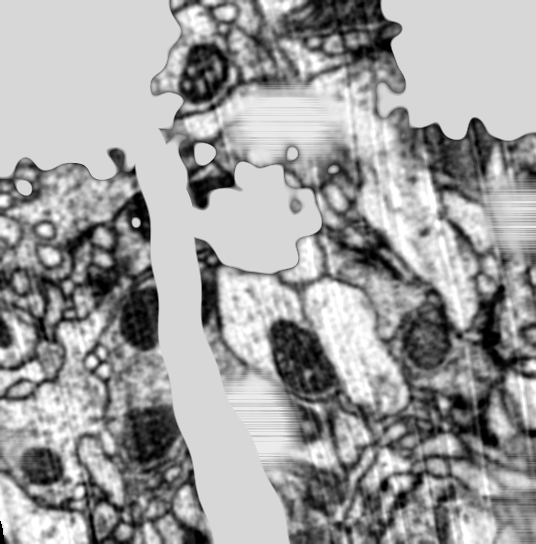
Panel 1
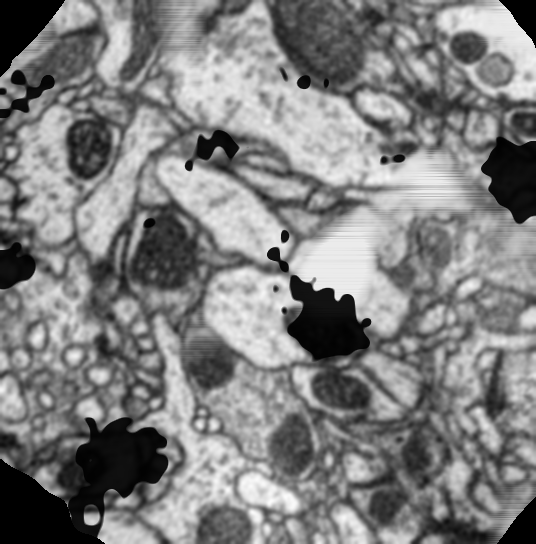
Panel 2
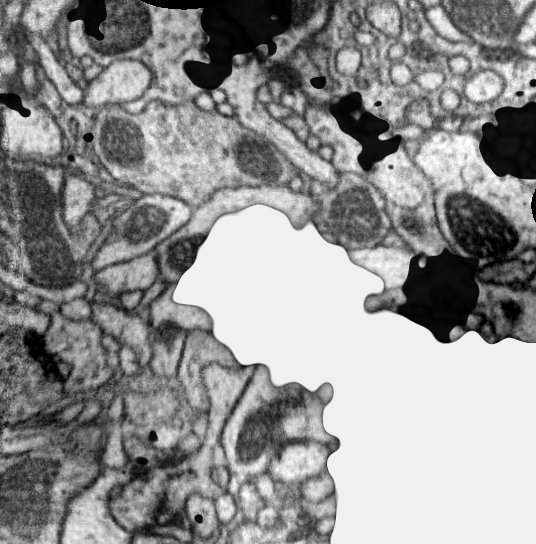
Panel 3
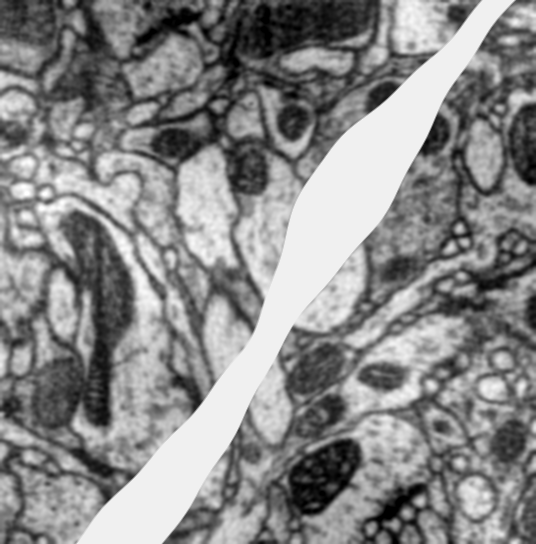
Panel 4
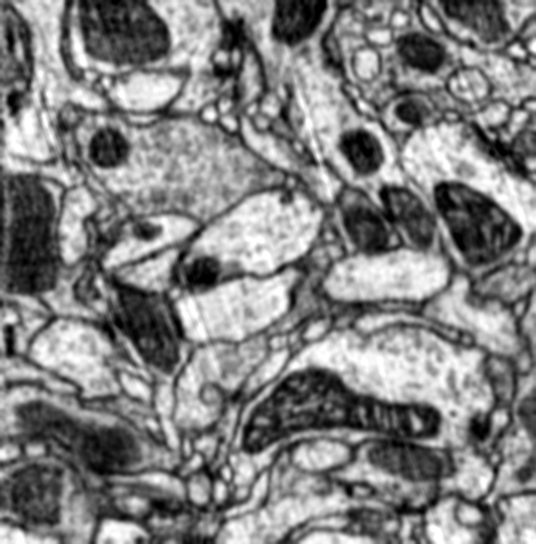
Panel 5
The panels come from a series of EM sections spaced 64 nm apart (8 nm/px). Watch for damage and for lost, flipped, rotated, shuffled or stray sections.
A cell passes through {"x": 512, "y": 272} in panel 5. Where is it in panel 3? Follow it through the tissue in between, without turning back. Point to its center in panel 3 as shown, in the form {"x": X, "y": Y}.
{"x": 504, "y": 272}

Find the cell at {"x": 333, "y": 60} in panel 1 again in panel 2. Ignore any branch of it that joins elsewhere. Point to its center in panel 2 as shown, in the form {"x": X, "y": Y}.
{"x": 157, "y": 88}

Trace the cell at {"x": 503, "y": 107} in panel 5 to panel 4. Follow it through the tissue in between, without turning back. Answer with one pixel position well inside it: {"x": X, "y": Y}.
{"x": 438, "y": 502}

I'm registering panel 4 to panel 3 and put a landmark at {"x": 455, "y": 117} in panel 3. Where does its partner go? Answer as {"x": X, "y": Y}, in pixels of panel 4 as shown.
{"x": 440, "y": 466}

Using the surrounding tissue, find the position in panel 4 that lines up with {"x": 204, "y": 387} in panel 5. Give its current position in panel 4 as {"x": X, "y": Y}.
{"x": 134, "y": 177}

